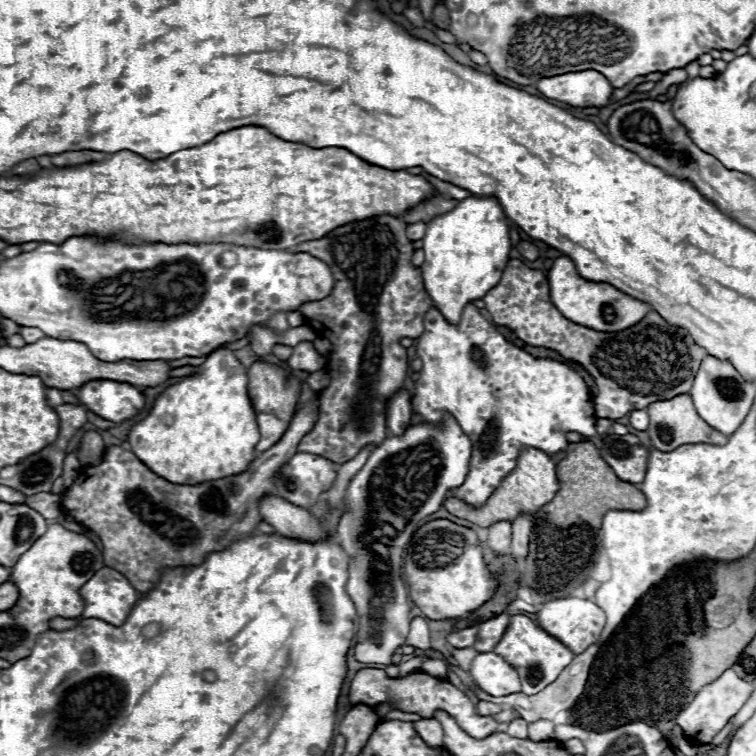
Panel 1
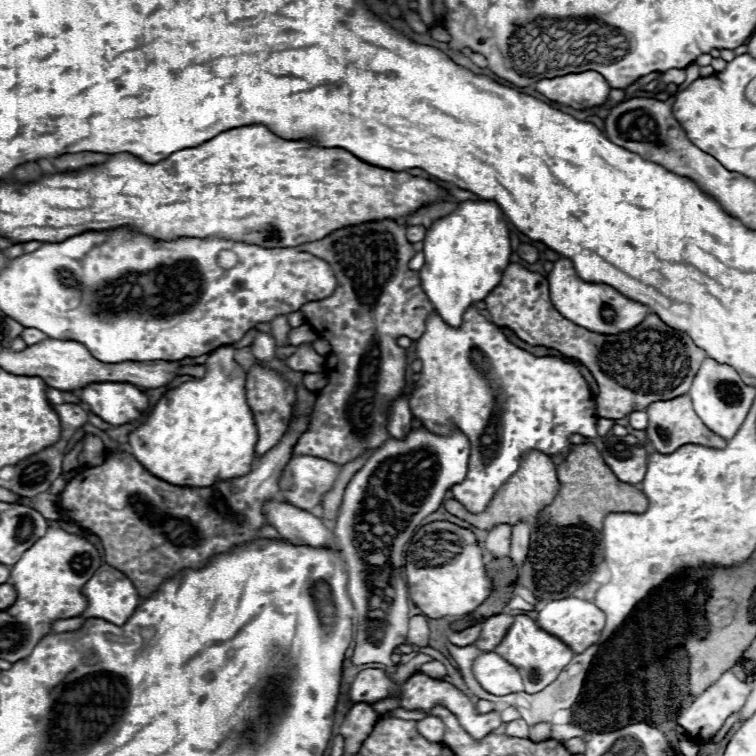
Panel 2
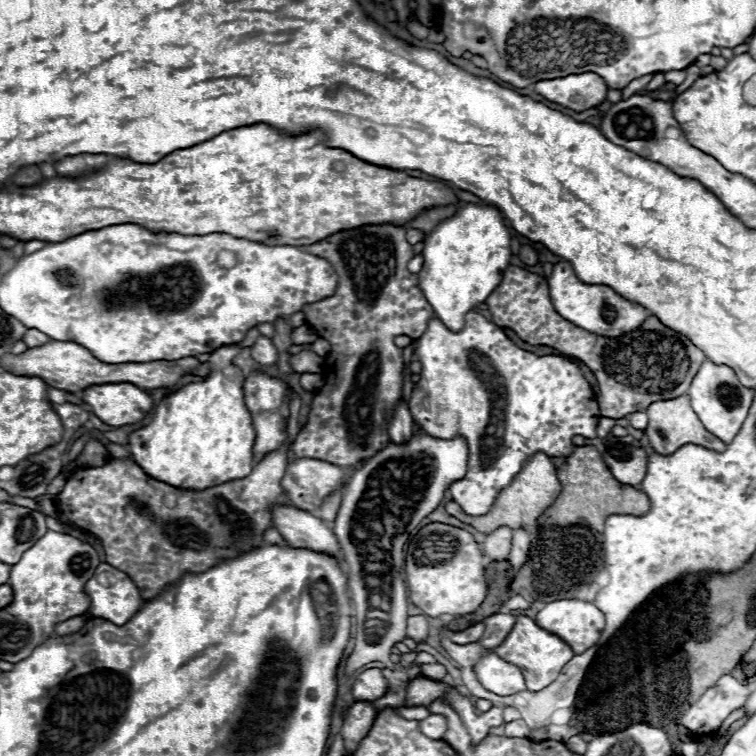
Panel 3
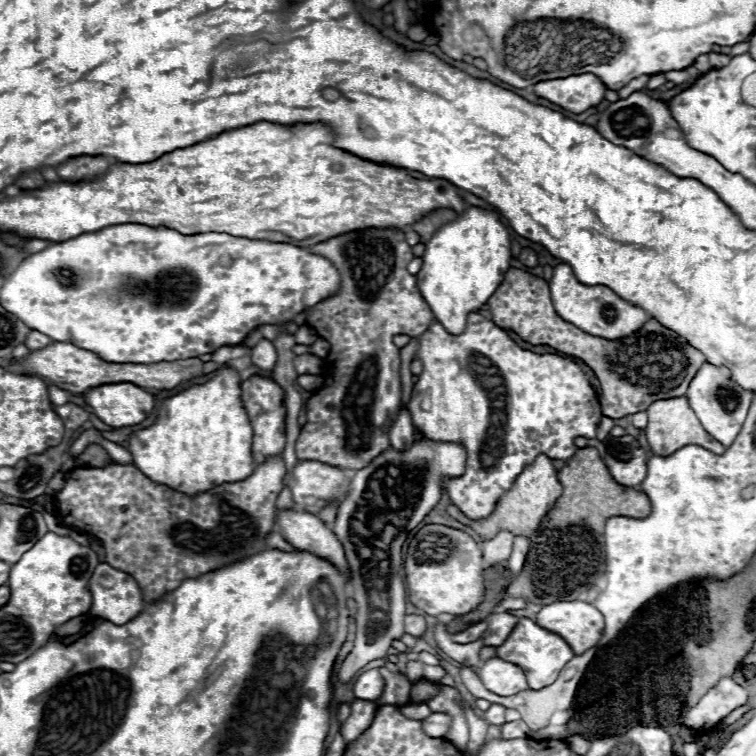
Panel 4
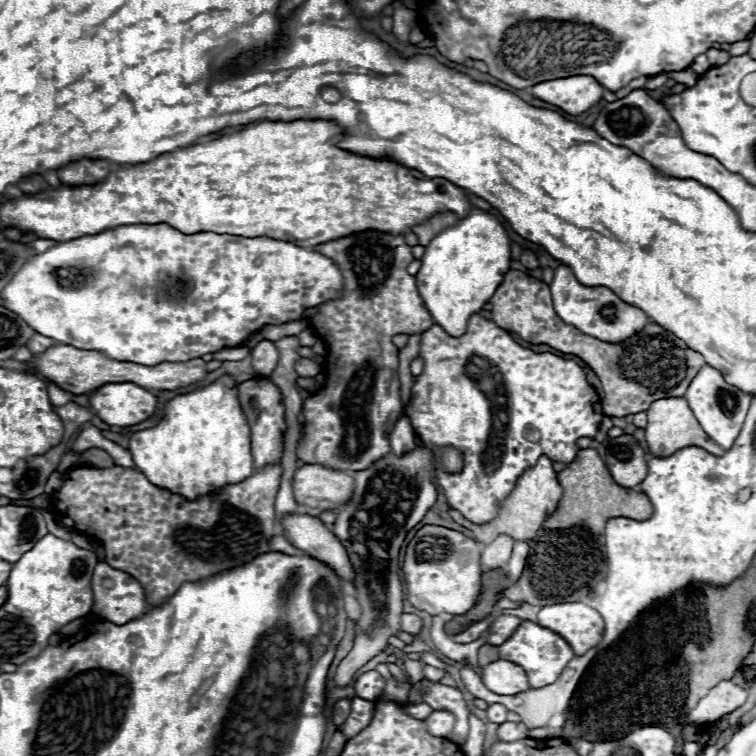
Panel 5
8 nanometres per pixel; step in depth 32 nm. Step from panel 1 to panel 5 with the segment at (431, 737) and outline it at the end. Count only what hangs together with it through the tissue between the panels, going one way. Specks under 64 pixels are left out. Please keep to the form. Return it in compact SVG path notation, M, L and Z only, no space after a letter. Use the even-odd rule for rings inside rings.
M434 710L424 722L426 722L432 736L448 738L448 734L452 734L452 730L454 730L456 716L452 712L448 712L448 710Z

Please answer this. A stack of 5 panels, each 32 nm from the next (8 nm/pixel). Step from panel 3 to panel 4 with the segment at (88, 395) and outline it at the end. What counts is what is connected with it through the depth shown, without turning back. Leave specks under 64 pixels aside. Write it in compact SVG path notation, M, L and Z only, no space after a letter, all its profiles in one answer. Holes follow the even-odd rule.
M130 382L96 386L84 398L102 422L116 428L140 424L156 406L156 398L150 392Z

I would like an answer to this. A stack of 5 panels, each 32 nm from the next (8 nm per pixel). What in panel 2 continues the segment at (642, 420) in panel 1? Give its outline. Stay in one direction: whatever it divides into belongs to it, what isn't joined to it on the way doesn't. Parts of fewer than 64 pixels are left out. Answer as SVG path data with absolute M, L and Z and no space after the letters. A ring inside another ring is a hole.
M642 410L642 412L632 412L630 416L630 426L636 428L636 430L646 430L648 426L648 414Z

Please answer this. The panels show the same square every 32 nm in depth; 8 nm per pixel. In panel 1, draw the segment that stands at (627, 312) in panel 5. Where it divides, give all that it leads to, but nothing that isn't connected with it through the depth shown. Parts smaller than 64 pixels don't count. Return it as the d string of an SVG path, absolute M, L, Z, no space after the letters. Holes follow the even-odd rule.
M568 256L554 260L552 270L548 272L548 284L550 284L552 304L558 308L558 312L564 318L568 318L580 326L600 330L600 332L626 330L628 326L634 326L636 322L640 322L652 310L648 304L616 290L614 286L610 286L606 282L588 282L588 280L580 278L574 268L574 262Z

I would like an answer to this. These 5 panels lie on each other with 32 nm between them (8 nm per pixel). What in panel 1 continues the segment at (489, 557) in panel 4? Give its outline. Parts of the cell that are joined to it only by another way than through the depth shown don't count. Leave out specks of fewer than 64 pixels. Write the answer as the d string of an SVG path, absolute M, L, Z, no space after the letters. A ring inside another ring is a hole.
M496 522L488 528L488 548L496 554L496 556L504 556L510 554L510 522Z

